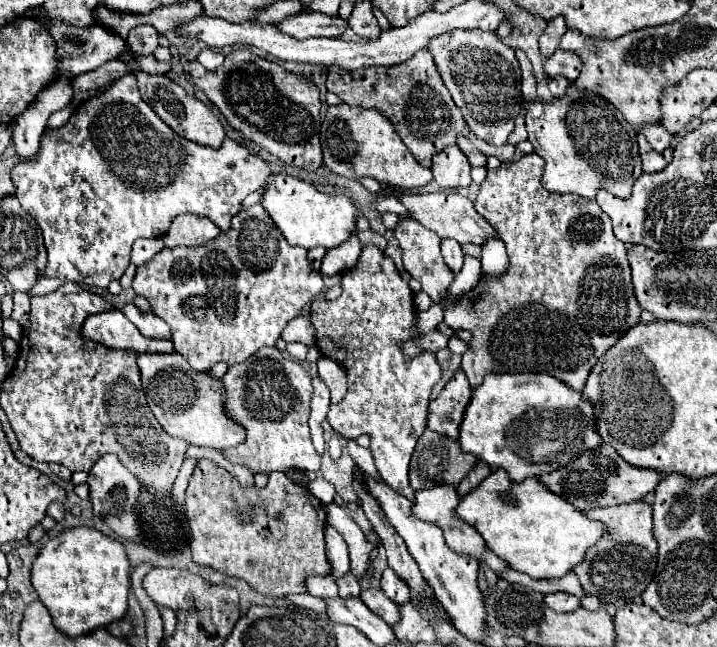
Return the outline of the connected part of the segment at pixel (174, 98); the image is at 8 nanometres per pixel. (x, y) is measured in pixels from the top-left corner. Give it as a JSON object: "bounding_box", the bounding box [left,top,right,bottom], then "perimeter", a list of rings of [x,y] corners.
{"bounding_box":[136,72,224,148],"perimeter":[[[136,72],[138,78],[138,88],[140,94],[146,102],[150,102],[152,110],[162,118],[162,122],[166,122],[174,132],[178,132],[182,138],[198,142],[202,146],[210,146],[210,148],[220,148],[224,142],[224,128],[220,124],[220,120],[206,108],[204,102],[200,102],[196,96],[186,94],[186,90],[182,86],[178,86],[176,82],[172,82],[170,78],[156,74],[144,74],[144,72]]]}

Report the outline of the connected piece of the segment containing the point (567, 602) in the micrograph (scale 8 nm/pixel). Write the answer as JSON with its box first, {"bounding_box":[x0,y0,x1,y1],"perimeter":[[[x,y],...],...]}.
{"bounding_box":[546,592,580,612],"perimeter":[[[566,592],[548,594],[546,596],[546,604],[552,610],[558,610],[558,612],[572,612],[572,610],[580,608],[580,600],[576,596],[572,596],[572,594],[566,594]]]}

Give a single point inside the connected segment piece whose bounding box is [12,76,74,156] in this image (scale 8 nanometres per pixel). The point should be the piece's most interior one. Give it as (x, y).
(30, 125)

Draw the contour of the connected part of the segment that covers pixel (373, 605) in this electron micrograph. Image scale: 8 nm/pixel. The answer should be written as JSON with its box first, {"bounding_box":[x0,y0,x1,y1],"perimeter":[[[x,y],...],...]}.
{"bounding_box":[360,588,400,626],"perimeter":[[[370,588],[366,592],[360,594],[362,602],[376,614],[380,616],[388,626],[396,626],[398,620],[400,620],[400,610],[398,610],[398,604],[390,602],[390,598],[386,598],[382,594],[382,590],[376,590],[376,588]]]}

